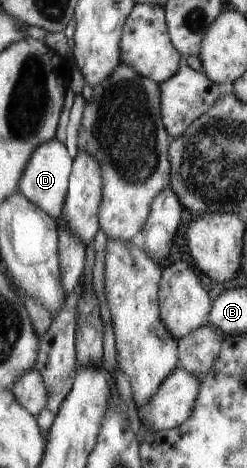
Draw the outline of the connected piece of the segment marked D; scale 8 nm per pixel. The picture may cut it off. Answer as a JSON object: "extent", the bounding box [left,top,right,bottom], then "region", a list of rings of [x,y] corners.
{"extent":[17,139,72,219],"region":[[[55,139],[46,141],[33,150],[29,156],[25,168],[21,172],[21,178],[17,182],[18,192],[32,204],[35,204],[46,215],[57,219],[63,208],[63,200],[67,194],[68,177],[72,164],[71,158],[67,155],[64,144],[57,142]]]}

